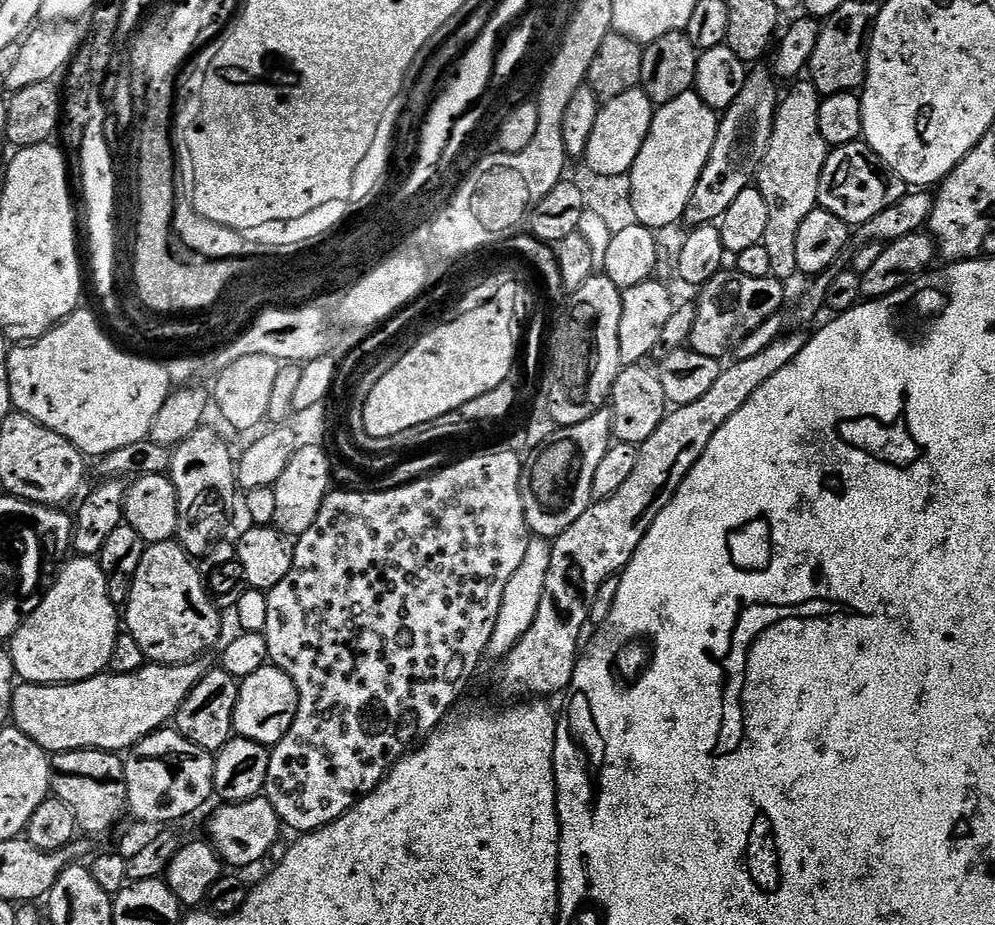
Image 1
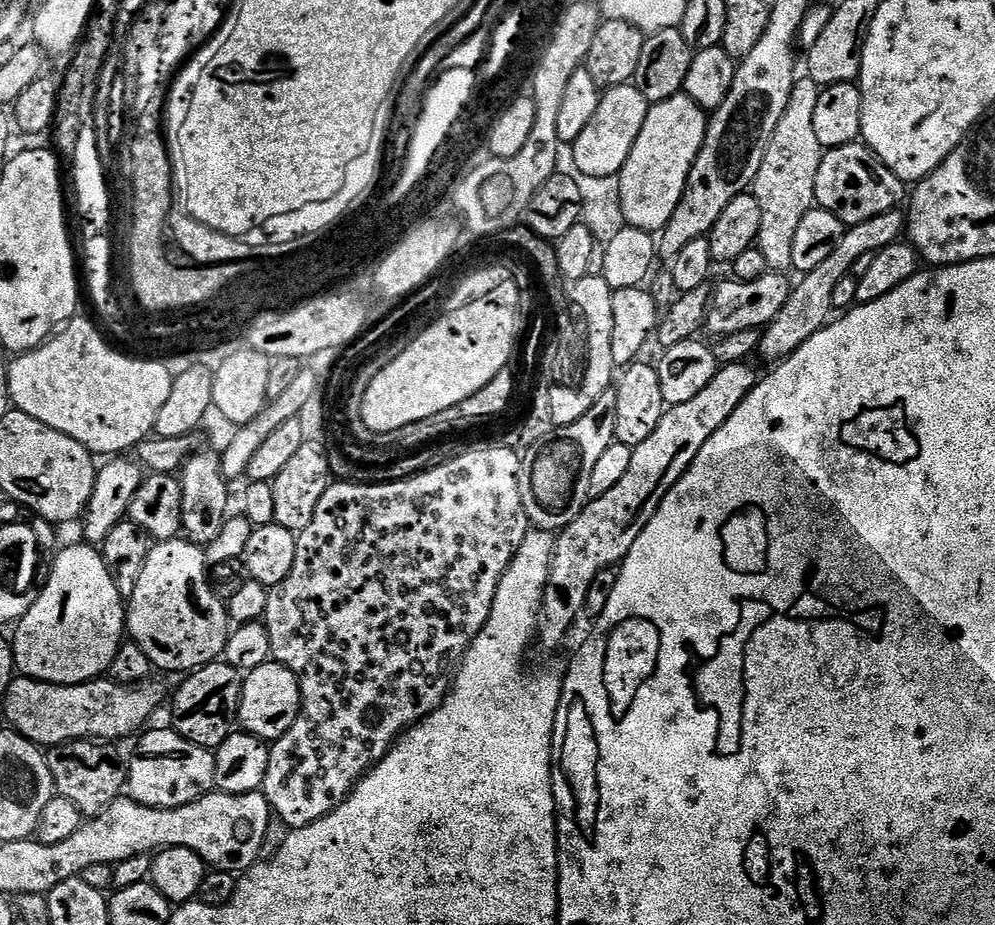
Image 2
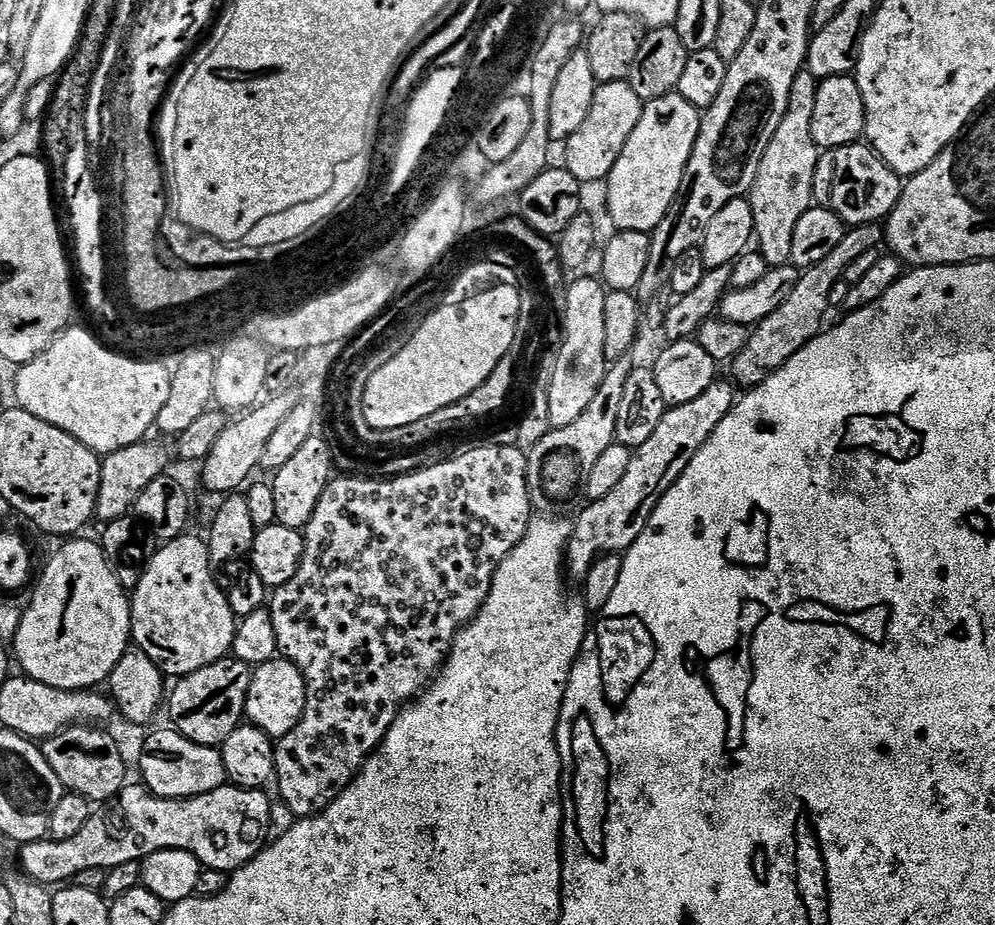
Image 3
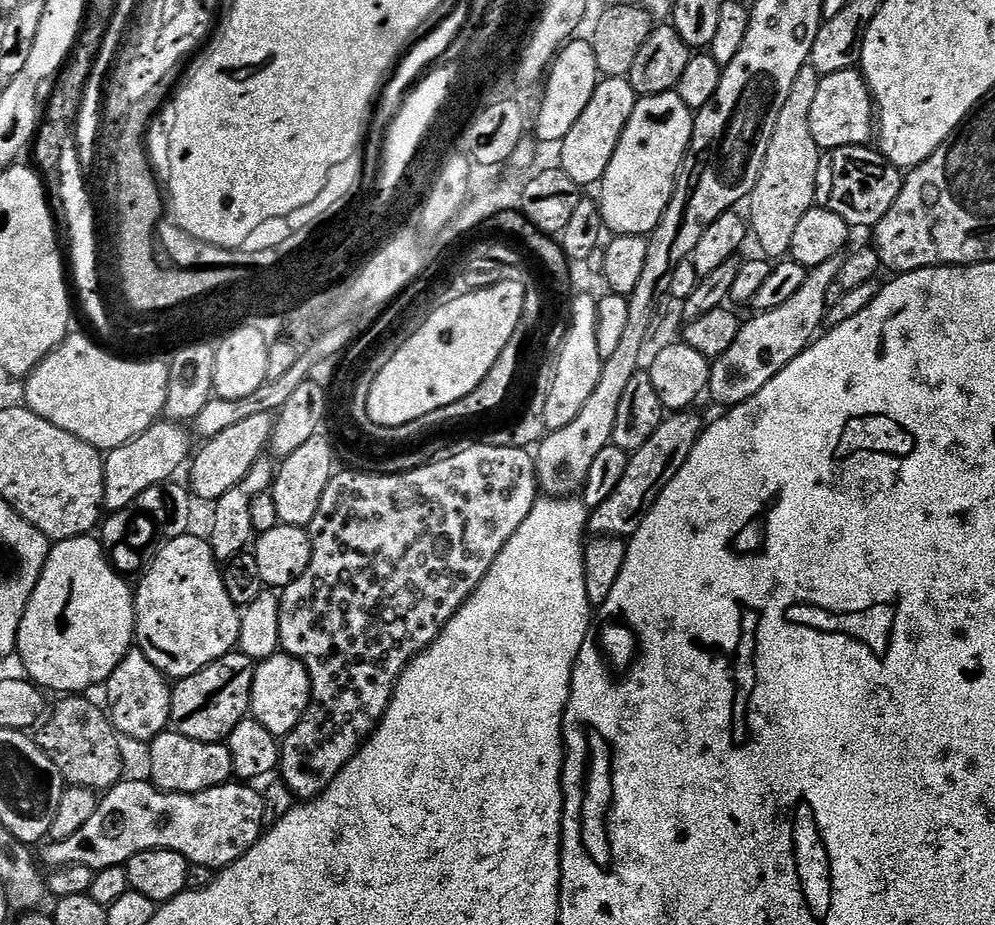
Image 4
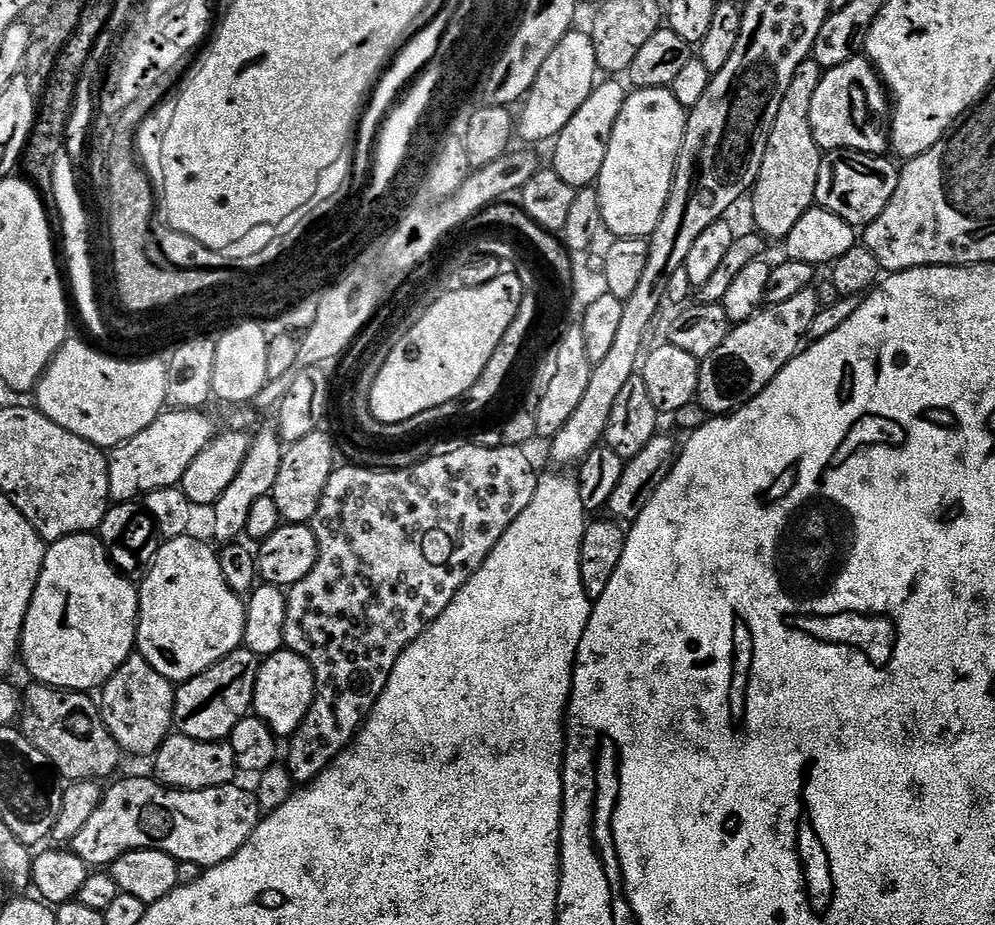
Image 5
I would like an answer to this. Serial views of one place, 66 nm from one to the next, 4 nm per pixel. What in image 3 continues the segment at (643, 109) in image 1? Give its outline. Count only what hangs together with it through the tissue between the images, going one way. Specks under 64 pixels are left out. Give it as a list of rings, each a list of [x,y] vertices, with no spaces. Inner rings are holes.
[[[627,80],[599,85],[590,106],[590,114],[586,114],[582,126],[578,126],[578,130],[574,130],[574,134],[570,134],[563,145],[563,167],[568,168],[581,184],[607,180],[610,170],[614,170],[614,162],[618,162],[618,154],[622,154],[622,146],[626,146],[634,126],[638,126],[638,118],[642,118],[644,106],[645,101],[634,94]]]

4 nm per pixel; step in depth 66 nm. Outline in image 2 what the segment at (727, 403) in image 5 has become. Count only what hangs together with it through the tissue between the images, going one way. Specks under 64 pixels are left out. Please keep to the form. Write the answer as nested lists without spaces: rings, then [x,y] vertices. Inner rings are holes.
[[[899,207],[890,209],[886,214],[878,214],[874,218],[866,218],[866,222],[858,222],[851,225],[845,231],[842,242],[838,242],[836,249],[812,272],[803,273],[804,280],[799,285],[793,287],[792,292],[788,295],[786,306],[774,317],[769,324],[763,329],[760,337],[759,355],[765,356],[771,362],[787,360],[793,356],[800,347],[806,343],[811,336],[818,334],[823,330],[824,325],[829,323],[833,315],[832,306],[834,286],[842,278],[850,275],[854,262],[862,258],[862,254],[875,254],[881,248],[897,243],[905,235],[906,216]]]

